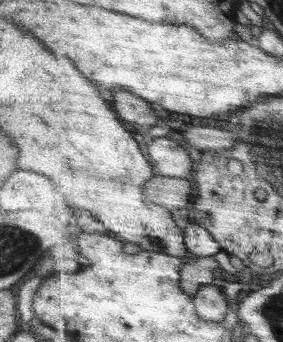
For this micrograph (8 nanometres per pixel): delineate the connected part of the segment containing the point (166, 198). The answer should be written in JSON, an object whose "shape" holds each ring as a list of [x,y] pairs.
{"shape":[[[156,175],[146,183],[146,195],[152,201],[171,210],[174,208],[191,208],[192,191],[194,191],[194,186],[188,178]]]}

